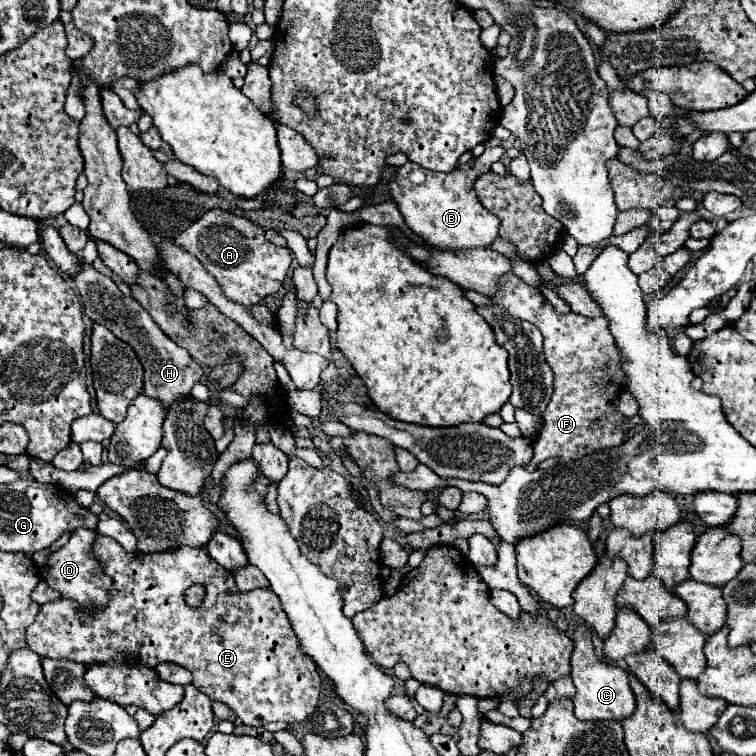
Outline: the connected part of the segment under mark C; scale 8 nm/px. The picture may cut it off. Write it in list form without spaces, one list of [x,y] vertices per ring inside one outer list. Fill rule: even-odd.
[[[577,626],[575,634],[575,650],[571,656],[571,678],[577,688],[575,694],[575,716],[579,720],[625,720],[635,712],[635,694],[629,686],[629,674],[619,666],[609,666],[601,662],[595,654],[595,646],[591,640],[591,632],[587,626]]]

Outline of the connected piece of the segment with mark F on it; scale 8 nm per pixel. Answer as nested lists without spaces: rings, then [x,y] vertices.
[[[507,276],[499,296],[491,298],[495,304],[503,306],[511,316],[533,322],[543,334],[543,350],[547,362],[555,372],[555,392],[543,414],[543,430],[533,442],[533,458],[523,468],[533,472],[547,458],[557,456],[559,462],[571,462],[587,452],[619,446],[625,432],[619,428],[623,416],[613,410],[613,400],[623,388],[623,368],[619,360],[619,350],[615,348],[613,336],[607,328],[607,320],[591,320],[579,314],[559,316],[553,306],[535,292],[529,284],[523,284],[517,276]]]

